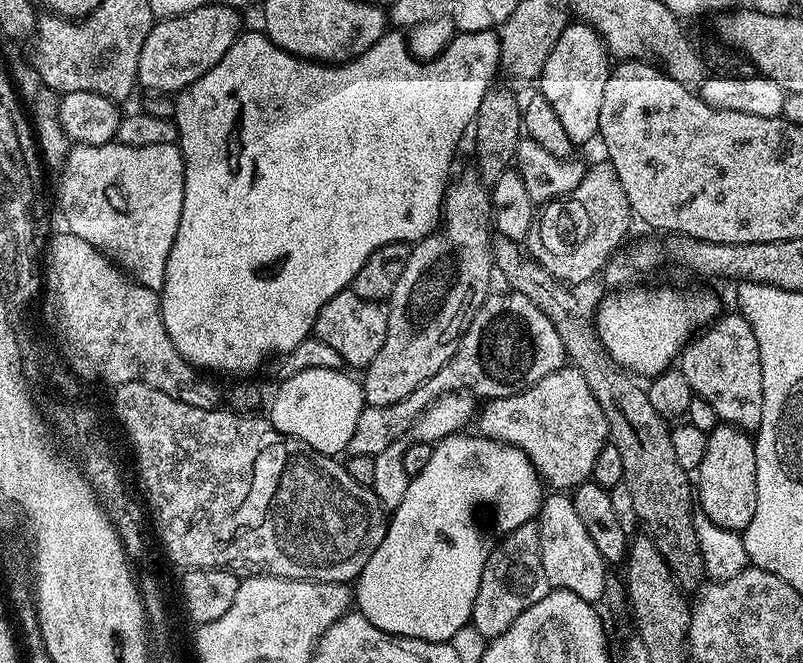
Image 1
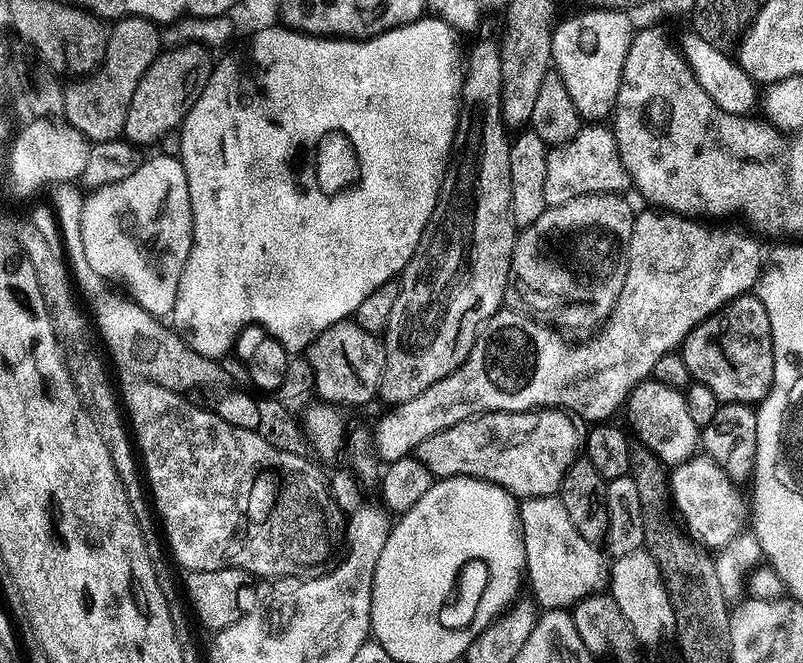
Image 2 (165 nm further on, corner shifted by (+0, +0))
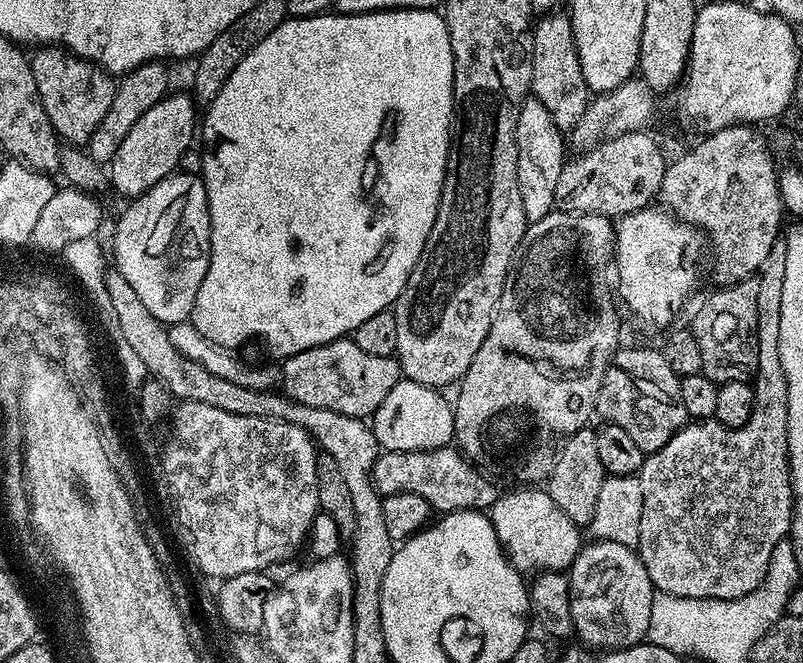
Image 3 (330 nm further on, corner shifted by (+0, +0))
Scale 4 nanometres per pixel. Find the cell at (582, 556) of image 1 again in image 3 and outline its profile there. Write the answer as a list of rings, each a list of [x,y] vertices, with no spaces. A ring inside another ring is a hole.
[[[517,488],[497,497],[488,517],[509,561],[522,574],[569,569],[582,547],[579,525],[570,521],[542,488]]]

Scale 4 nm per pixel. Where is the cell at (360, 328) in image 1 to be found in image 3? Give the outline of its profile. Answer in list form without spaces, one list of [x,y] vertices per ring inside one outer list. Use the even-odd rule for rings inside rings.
[[[341,338],[302,350],[287,357],[282,367],[282,392],[289,400],[302,406],[318,406],[347,416],[371,417],[386,399],[395,384],[402,379],[400,361],[395,356],[366,354],[355,339]]]

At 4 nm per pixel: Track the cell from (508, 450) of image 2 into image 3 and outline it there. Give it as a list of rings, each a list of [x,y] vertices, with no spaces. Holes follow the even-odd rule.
[[[455,447],[418,452],[381,451],[372,471],[372,485],[381,497],[413,492],[422,494],[437,513],[461,512],[467,508],[488,510],[498,497],[493,481]]]

